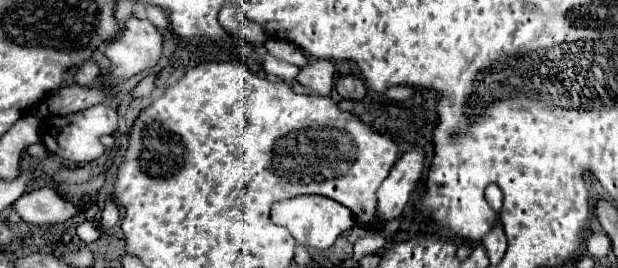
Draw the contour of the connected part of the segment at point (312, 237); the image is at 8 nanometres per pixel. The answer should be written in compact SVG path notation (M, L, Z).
M298 196L296 200L278 202L272 206L272 222L278 226L288 228L288 232L294 236L294 240L306 248L330 248L334 240L348 228L356 224L354 214L342 206L340 202L326 198L326 196Z

